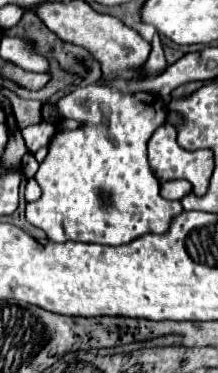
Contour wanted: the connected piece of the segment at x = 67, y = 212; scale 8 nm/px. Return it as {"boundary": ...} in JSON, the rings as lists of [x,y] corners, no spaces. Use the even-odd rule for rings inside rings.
{"boundary":[[[98,84],[78,87],[59,100],[59,112],[63,119],[74,119],[80,123],[75,130],[59,130],[51,144],[49,154],[41,162],[35,180],[39,182],[43,196],[37,202],[27,204],[27,220],[45,230],[53,242],[85,242],[103,246],[121,246],[145,234],[165,234],[173,216],[183,212],[179,202],[169,202],[159,196],[159,182],[153,176],[147,162],[147,142],[161,124],[167,122],[167,106],[163,100],[151,92],[119,94],[111,92],[108,86]],[[129,100],[139,100],[139,112],[127,104]],[[101,194],[109,194],[111,200],[103,202]]]}

